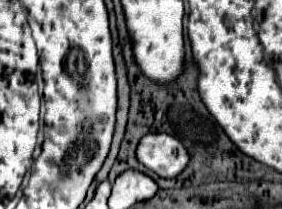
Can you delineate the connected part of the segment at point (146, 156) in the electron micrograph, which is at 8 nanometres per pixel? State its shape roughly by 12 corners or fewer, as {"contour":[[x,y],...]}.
{"contour":[[147,134],[137,160],[161,178],[175,178],[189,162],[169,134]]}

